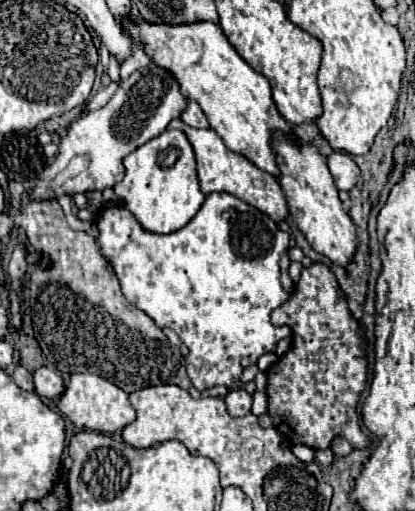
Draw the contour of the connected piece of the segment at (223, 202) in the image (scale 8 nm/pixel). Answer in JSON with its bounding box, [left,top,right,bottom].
[97,195,291,391]

